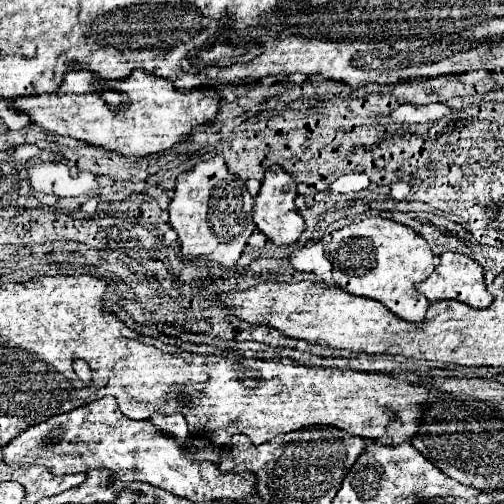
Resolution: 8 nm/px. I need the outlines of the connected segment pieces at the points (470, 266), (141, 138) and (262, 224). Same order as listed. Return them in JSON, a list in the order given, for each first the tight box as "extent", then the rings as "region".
[{"extent":[418,253,494,309],"region":[[[444,253],[444,255],[440,255],[440,265],[434,269],[434,273],[428,277],[428,281],[424,281],[420,285],[418,291],[430,303],[442,301],[442,299],[456,299],[456,301],[462,301],[462,303],[466,303],[470,307],[484,309],[484,307],[492,305],[492,301],[494,301],[494,297],[486,289],[482,267],[476,261],[466,259],[466,255],[460,255],[460,253]]]},{"extent":[12,69,220,157],"region":[[[82,69],[82,71],[68,71],[58,93],[20,97],[20,99],[14,99],[12,103],[16,109],[24,111],[32,119],[32,123],[36,123],[48,133],[74,137],[88,145],[96,145],[106,151],[116,151],[126,157],[146,157],[146,155],[168,151],[172,145],[188,139],[194,127],[214,121],[220,109],[220,95],[206,93],[204,89],[182,93],[174,89],[172,81],[164,81],[162,77],[152,77],[150,73],[142,73],[142,71],[132,73],[128,81],[100,81],[100,77]]]},{"extent":[252,165,304,245],"region":[[[278,165],[270,167],[266,171],[266,177],[262,181],[262,187],[256,195],[256,203],[252,209],[252,219],[256,223],[256,227],[274,243],[274,245],[292,245],[298,241],[298,237],[304,231],[304,219],[300,217],[294,199],[296,199],[296,183],[294,179]]]}]

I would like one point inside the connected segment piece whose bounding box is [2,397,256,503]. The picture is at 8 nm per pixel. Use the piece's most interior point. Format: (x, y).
(97, 435)

